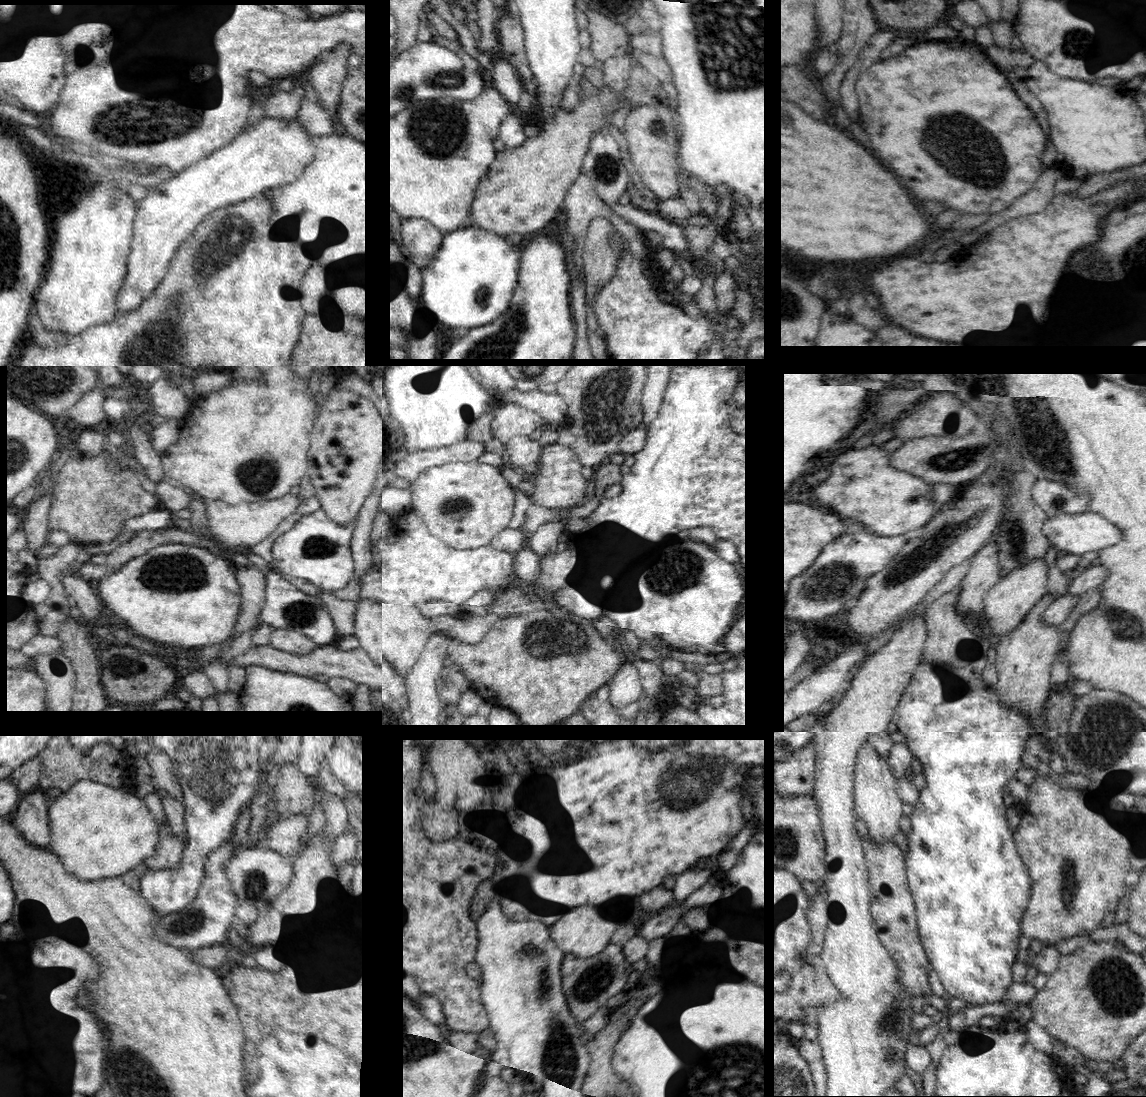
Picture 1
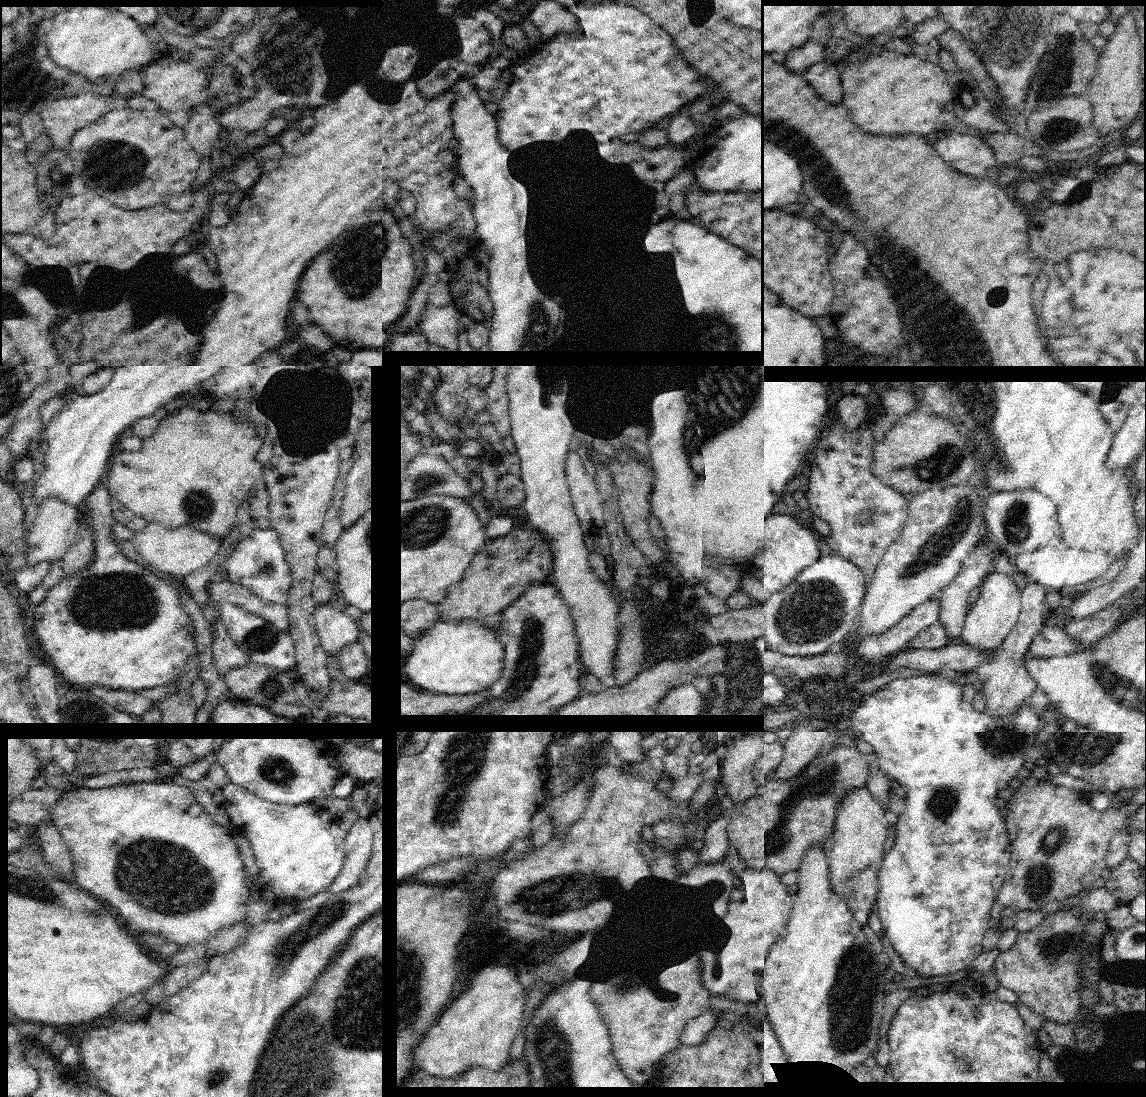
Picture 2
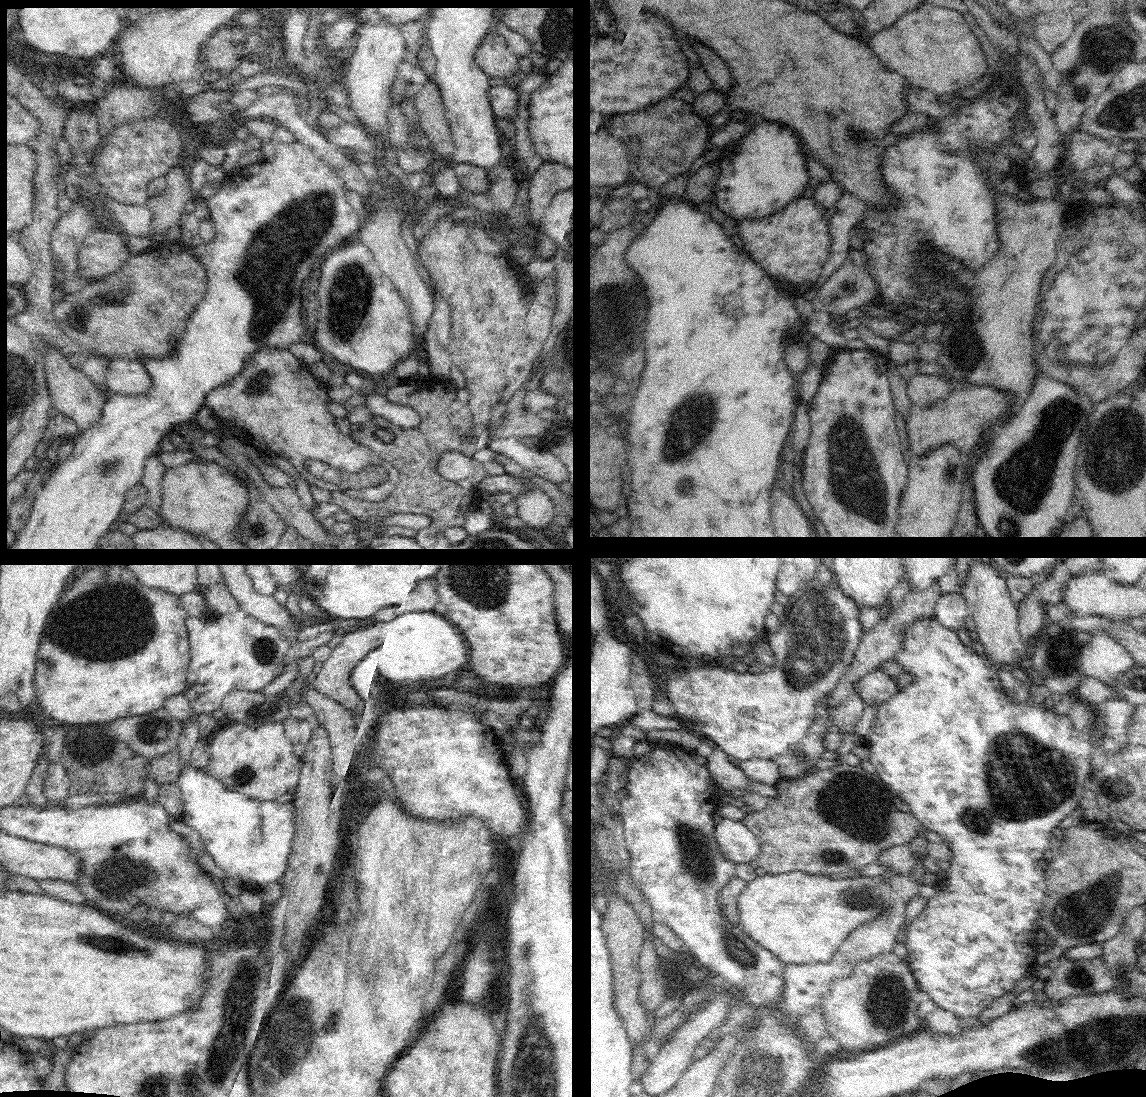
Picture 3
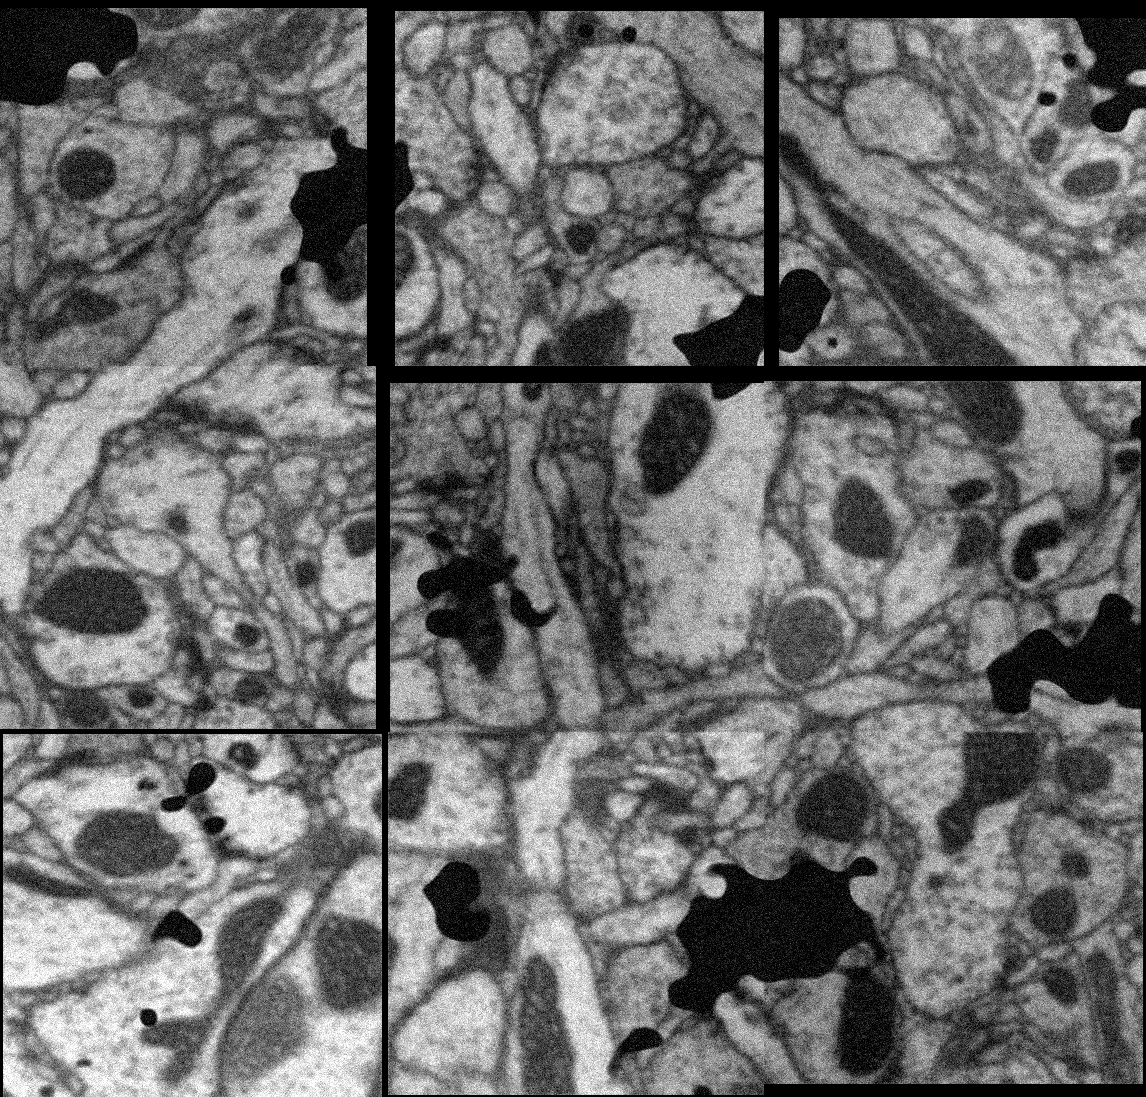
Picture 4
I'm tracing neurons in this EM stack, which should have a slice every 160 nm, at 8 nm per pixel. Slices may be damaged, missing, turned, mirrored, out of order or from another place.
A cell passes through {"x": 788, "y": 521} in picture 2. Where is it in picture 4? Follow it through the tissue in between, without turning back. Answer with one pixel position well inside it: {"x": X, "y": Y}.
{"x": 781, "y": 565}

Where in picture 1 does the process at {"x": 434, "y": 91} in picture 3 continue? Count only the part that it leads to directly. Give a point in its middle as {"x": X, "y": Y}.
{"x": 438, "y": 823}

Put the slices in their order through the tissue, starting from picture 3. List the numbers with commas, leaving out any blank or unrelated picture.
3, 4, 2, 1

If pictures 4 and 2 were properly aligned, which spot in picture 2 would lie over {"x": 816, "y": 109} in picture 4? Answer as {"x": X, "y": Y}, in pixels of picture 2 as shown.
{"x": 807, "y": 82}

